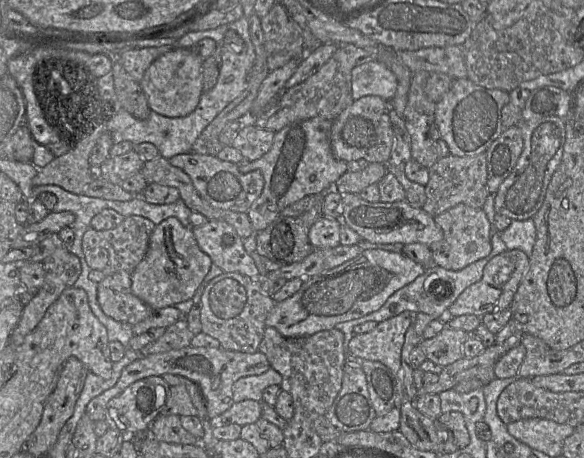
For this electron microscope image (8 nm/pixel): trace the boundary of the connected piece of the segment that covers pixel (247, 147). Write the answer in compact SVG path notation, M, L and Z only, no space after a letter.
M247 121L239 130L232 146L244 156L246 161L255 161L270 150L274 135L274 131L260 128L253 121Z

